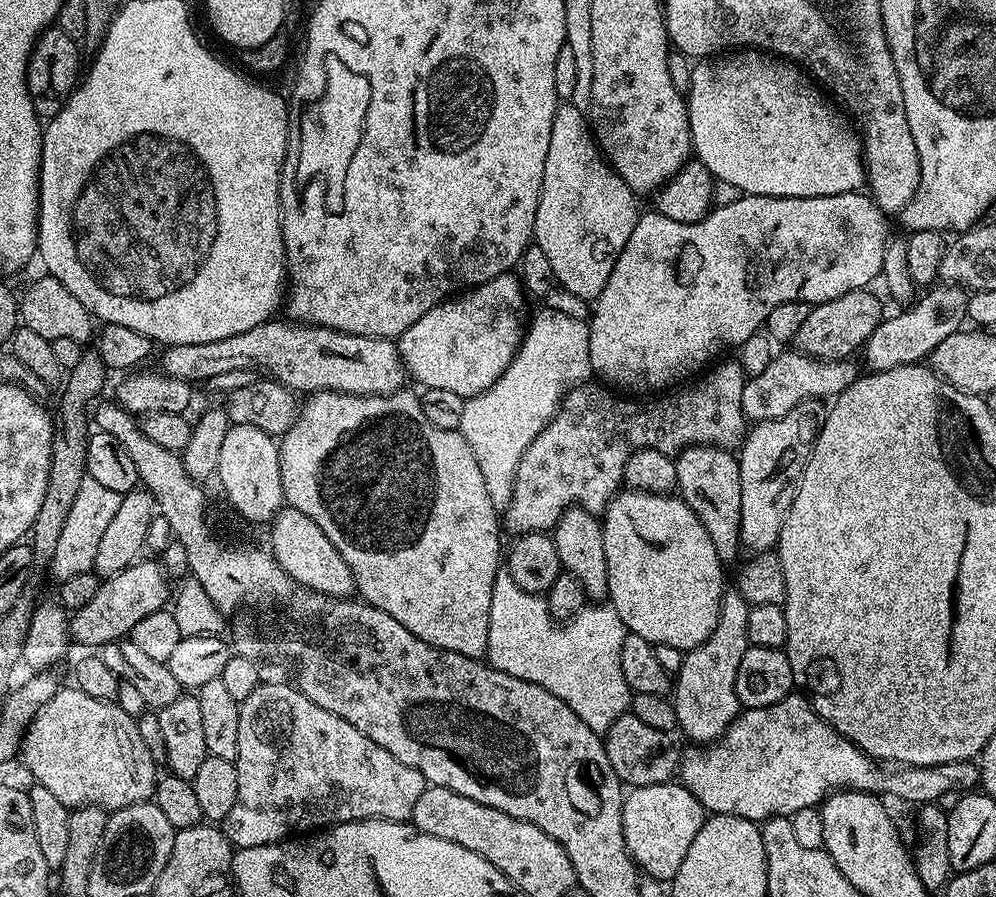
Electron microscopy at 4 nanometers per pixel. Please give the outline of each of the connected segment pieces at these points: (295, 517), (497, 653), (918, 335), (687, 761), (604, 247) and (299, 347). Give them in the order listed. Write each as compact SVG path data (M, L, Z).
M284 506L272 517L271 528L272 556L279 562L281 570L301 589L329 598L348 598L353 595L352 571L338 550L334 550L334 542L330 542L330 538L318 530L318 522L314 522L314 518L306 518L306 514L297 508Z
M506 570L496 574L490 598L487 663L514 678L522 678L550 690L550 694L562 698L562 702L566 702L566 706L570 706L570 710L574 710L574 714L578 714L578 718L582 718L586 726L601 734L607 732L610 725L630 708L630 689L622 674L620 657L625 635L622 618L618 618L611 603L596 602L585 606L567 622L559 624L553 620L548 601L543 595L522 590Z
M943 283L940 287L931 287L928 293L913 306L909 312L889 315L881 320L862 349L862 357L871 371L894 370L903 364L918 364L931 357L932 351L950 334L961 331L968 320L969 293L963 287Z
M793 694L782 698L774 706L743 709L741 715L724 731L705 752L684 752L678 765L678 776L704 807L705 813L721 816L741 816L747 820L763 822L772 816L791 818L796 811L815 808L834 792L881 792L884 796L897 796L915 806L935 805L947 792L967 794L979 785L980 769L972 760L946 762L930 768L900 766L893 770L868 756L858 745L841 736L826 723L803 695Z
M571 102L561 103L550 130L550 150L546 150L546 170L542 174L534 233L534 243L540 247L542 254L546 254L546 258L550 258L550 270L554 270L559 287L570 290L570 294L578 294L578 298L583 300L595 301L614 270L614 262L618 262L618 254L622 254L626 242L630 242L630 234L634 234L638 219L636 200L637 193L622 182L602 155L585 109Z
M283 319L267 320L264 324L254 326L250 330L242 330L242 334L234 334L230 338L218 338L218 342L167 345L163 349L164 357L161 358L159 367L164 375L189 382L197 382L196 380L206 382L222 374L255 370L265 377L277 380L279 384L296 394L343 392L346 396L389 396L391 392L401 391L405 387L406 369L400 357L399 347L391 339L378 336L355 336L333 328L320 328L317 324Z

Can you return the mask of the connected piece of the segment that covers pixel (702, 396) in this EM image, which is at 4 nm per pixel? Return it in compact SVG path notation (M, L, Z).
M735 359L719 364L704 374L709 376L701 375L693 388L677 396L653 399L653 404L639 404L639 399L625 398L604 386L571 389L560 401L552 423L530 442L520 459L512 500L502 512L507 531L509 528L513 534L547 533L555 529L561 514L573 506L593 514L603 513L621 491L626 462L643 448L669 454L694 444L739 449L746 435L742 410L746 373Z

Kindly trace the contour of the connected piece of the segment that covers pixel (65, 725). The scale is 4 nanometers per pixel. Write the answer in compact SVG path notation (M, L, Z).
M75 686L61 687L26 725L22 736L22 758L35 783L56 795L70 810L82 805L98 805L110 812L136 803L149 801L155 793L158 764L151 760L150 750L142 742L137 721L122 710L116 702L90 698Z

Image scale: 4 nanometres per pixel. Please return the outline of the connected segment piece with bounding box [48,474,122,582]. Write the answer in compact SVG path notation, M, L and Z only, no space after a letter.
M84 475L81 485L78 486L77 497L70 506L66 516L65 525L58 536L54 554L48 561L55 581L74 578L77 574L86 573L95 567L98 541L102 538L103 531L110 526L110 521L118 512L121 505L122 494L99 485L94 477Z

